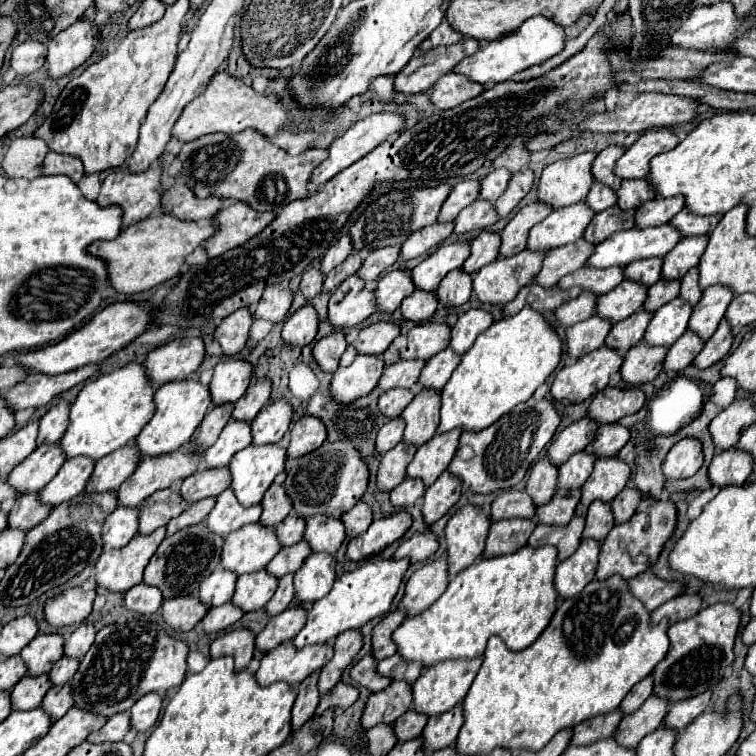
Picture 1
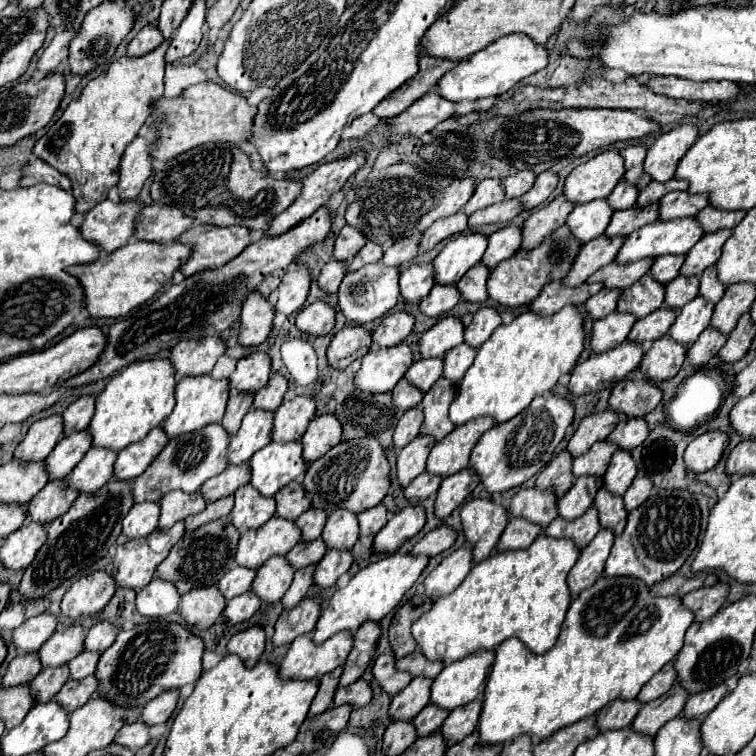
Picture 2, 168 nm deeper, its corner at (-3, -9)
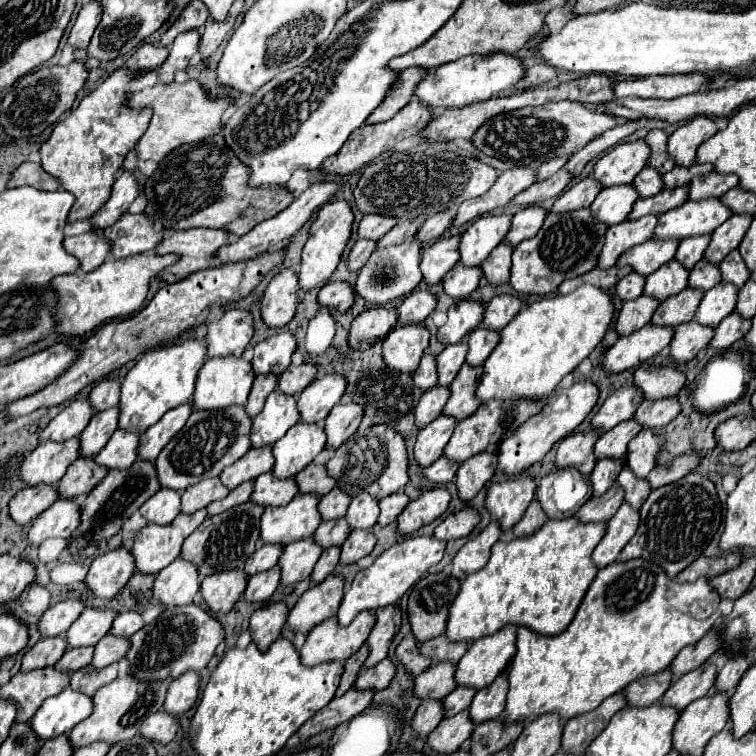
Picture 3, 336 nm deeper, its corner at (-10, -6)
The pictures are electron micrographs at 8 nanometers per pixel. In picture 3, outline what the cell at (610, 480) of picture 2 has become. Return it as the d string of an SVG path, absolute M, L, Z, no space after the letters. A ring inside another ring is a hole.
M642 429L628 445L628 453L626 453L628 469L638 479L644 479L654 467L654 457L658 449L660 449L660 437L656 437L652 429Z

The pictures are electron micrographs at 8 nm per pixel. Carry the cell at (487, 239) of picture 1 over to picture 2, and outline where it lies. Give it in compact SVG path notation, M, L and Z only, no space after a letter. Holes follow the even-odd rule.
M505 226L489 236L489 246L483 254L483 262L489 268L495 268L499 262L509 258L521 248L521 226Z

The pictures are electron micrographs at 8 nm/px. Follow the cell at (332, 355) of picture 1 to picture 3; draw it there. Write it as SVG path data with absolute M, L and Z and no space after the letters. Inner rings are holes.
M374 307L374 309L360 313L350 325L350 333L348 333L350 349L364 351L372 343L378 343L380 339L384 339L390 333L390 329L396 325L396 321L398 321L396 309Z

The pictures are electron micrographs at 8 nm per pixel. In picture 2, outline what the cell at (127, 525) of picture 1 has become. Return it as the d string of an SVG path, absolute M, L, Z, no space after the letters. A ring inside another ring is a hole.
M141 502L131 508L131 512L123 520L123 534L131 538L145 538L149 536L159 522L159 502Z

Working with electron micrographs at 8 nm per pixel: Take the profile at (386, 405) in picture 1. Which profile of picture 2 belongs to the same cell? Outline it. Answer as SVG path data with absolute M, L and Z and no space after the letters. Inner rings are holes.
M401 380L393 388L393 404L401 410L415 408L421 400L423 400L423 392L417 386L413 386L409 380Z

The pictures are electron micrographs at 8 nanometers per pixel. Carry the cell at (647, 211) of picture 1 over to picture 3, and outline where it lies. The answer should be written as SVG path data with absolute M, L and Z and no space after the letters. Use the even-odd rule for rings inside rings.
M708 173L704 177L694 177L690 181L690 191L688 191L688 201L696 199L712 199L712 197L722 197L728 189L738 185L736 175L718 175L718 173Z

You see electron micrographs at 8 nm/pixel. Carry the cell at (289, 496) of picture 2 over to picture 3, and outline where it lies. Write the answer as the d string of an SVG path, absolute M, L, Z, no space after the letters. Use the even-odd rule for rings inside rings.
M314 463L302 469L294 481L298 485L298 493L316 493L316 497L324 497L336 487L336 481L326 475L326 467Z

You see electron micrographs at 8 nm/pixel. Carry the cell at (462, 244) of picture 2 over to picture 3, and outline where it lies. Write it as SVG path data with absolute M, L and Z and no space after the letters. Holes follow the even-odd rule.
M484 215L474 221L460 237L460 263L478 267L490 251L502 243L510 229L510 215Z

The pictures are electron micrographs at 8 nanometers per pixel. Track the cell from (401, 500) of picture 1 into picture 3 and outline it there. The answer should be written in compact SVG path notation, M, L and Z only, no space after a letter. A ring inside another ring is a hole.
M440 457L438 461L434 461L432 465L428 465L422 475L430 481L430 483L448 483L454 479L456 471L458 471L458 463L454 461L448 461L446 457Z

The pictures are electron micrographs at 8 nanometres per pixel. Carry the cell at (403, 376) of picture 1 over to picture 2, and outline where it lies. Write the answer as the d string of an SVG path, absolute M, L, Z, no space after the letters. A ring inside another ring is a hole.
M421 358L405 374L405 378L409 378L409 382L423 392L427 392L441 376L443 376L443 358Z

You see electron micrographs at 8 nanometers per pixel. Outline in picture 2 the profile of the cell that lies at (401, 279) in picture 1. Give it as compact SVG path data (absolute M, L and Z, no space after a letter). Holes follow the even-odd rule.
M415 262L401 272L401 298L405 302L421 302L435 286L433 262Z

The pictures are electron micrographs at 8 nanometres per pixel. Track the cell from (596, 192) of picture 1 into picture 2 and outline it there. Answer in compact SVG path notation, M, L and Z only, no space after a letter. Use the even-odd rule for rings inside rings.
M621 180L607 200L615 210L625 210L625 208L635 206L637 196L639 196L639 190L633 184L629 184L627 180Z

